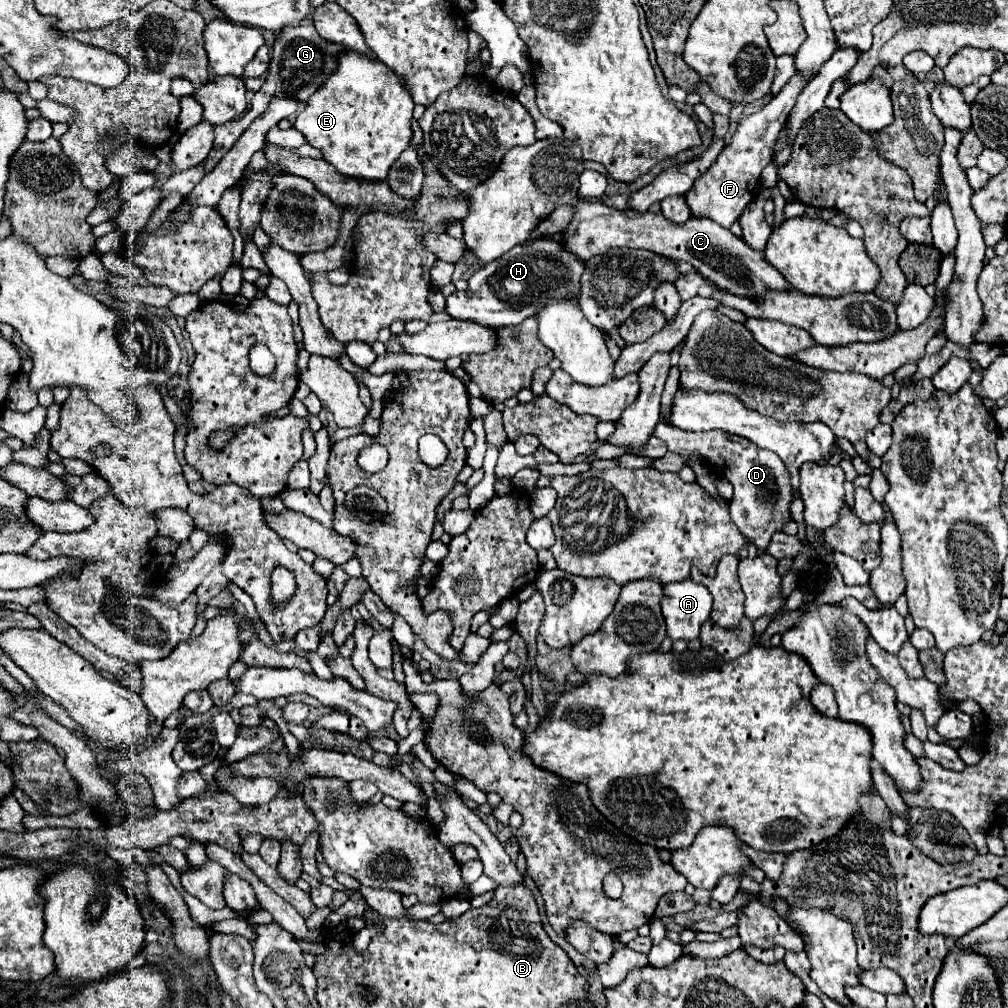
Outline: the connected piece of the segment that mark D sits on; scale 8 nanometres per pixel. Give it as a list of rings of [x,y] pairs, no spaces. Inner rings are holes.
[[[660,422],[654,428],[654,436],[668,444],[670,452],[680,456],[698,454],[702,456],[710,468],[720,468],[724,478],[734,486],[734,498],[730,500],[730,516],[738,530],[748,536],[760,552],[766,550],[774,532],[780,532],[786,522],[790,522],[790,502],[792,502],[792,486],[790,474],[782,460],[774,452],[766,452],[752,444],[746,438],[732,436],[720,430],[710,432],[682,432],[666,422]]]

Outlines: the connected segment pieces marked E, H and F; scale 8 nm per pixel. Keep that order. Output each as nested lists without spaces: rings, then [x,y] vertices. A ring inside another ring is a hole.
[[[344,50],[344,56],[338,56],[338,72],[334,72],[334,76],[330,76],[330,80],[326,80],[326,84],[322,84],[322,88],[318,88],[318,92],[308,98],[306,108],[298,114],[294,126],[306,136],[310,146],[322,150],[324,160],[334,164],[342,176],[360,180],[384,180],[402,150],[410,146],[412,110],[414,100],[410,100],[406,84],[394,76],[392,68],[386,68],[380,60],[366,54]]]
[[[554,238],[528,240],[514,246],[498,260],[482,266],[470,280],[464,292],[454,292],[446,298],[446,314],[454,320],[470,320],[488,328],[516,326],[534,316],[548,300],[576,298],[580,292],[580,276],[584,262],[568,252]],[[506,292],[506,294],[504,294]]]
[[[794,74],[778,96],[774,96],[760,112],[746,116],[740,122],[730,146],[726,146],[720,152],[716,162],[694,182],[694,188],[686,192],[686,204],[690,206],[692,216],[706,216],[718,222],[722,228],[730,228],[742,216],[744,208],[758,194],[760,172],[770,164],[770,158],[774,154],[774,140],[778,138],[778,132],[784,128],[784,122],[804,86],[806,80],[802,80],[802,74]]]

